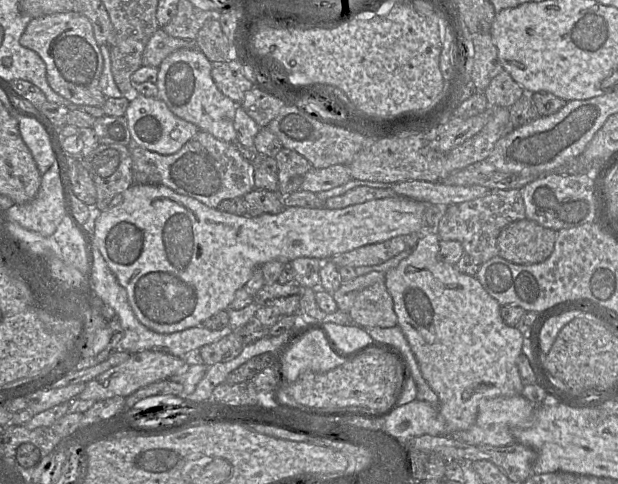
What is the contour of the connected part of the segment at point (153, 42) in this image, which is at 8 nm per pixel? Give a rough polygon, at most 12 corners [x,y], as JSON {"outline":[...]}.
{"outline":[[160,27],[149,39],[142,66],[159,67],[179,49],[196,40],[175,38]]}

